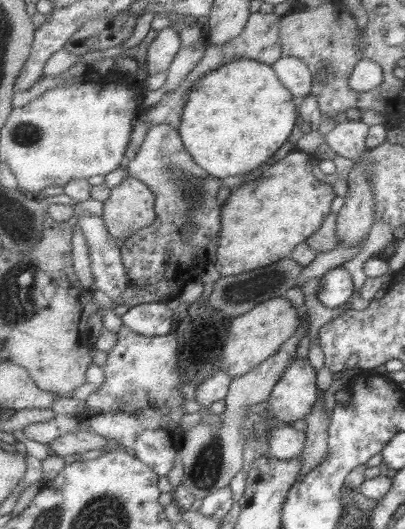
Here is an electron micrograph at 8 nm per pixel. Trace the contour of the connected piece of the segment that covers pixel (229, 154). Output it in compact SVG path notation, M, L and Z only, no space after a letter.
M242 58L209 73L194 86L191 98L187 99L183 126L179 129L189 151L215 178L224 180L231 175L249 174L266 161L291 139L299 121L299 101L283 84L273 65L250 58Z

